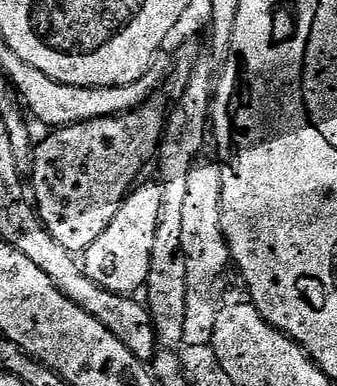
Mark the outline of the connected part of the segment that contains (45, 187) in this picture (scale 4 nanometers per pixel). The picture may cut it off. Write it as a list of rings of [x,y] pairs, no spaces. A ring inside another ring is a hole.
[[[156,94],[123,113],[59,127],[39,146],[37,143],[30,160],[32,202],[40,221],[62,251],[80,256],[106,230],[147,164],[157,155],[167,115],[168,103]],[[124,148],[144,148],[144,152],[128,156]],[[108,160],[116,160],[112,164],[116,172],[108,172]],[[128,160],[140,160],[140,164],[128,172],[124,168]]]

